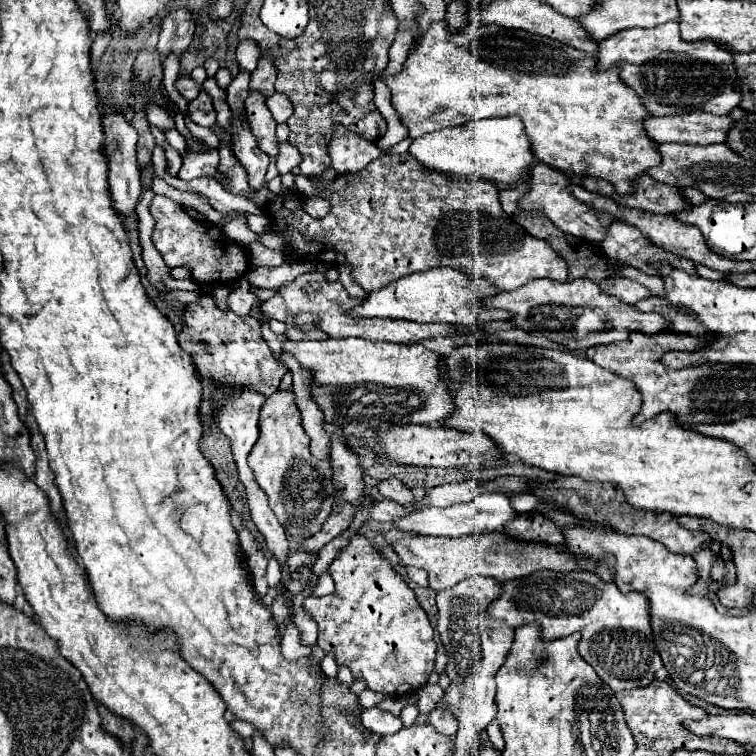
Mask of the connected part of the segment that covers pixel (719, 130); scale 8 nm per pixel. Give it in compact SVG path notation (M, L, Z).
M685 113L677 117L649 117L645 121L647 135L657 143L689 143L711 145L725 143L729 129L735 125L733 117L709 113Z

